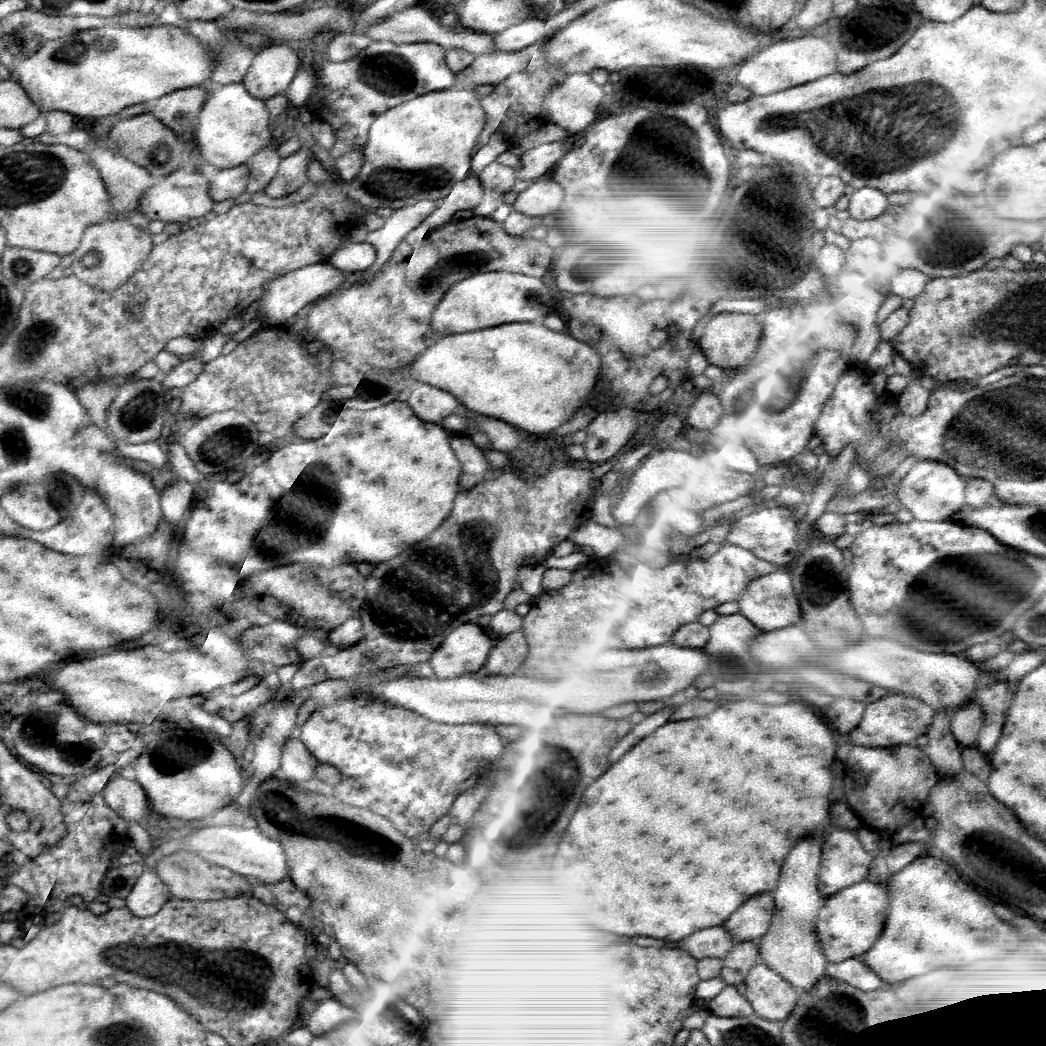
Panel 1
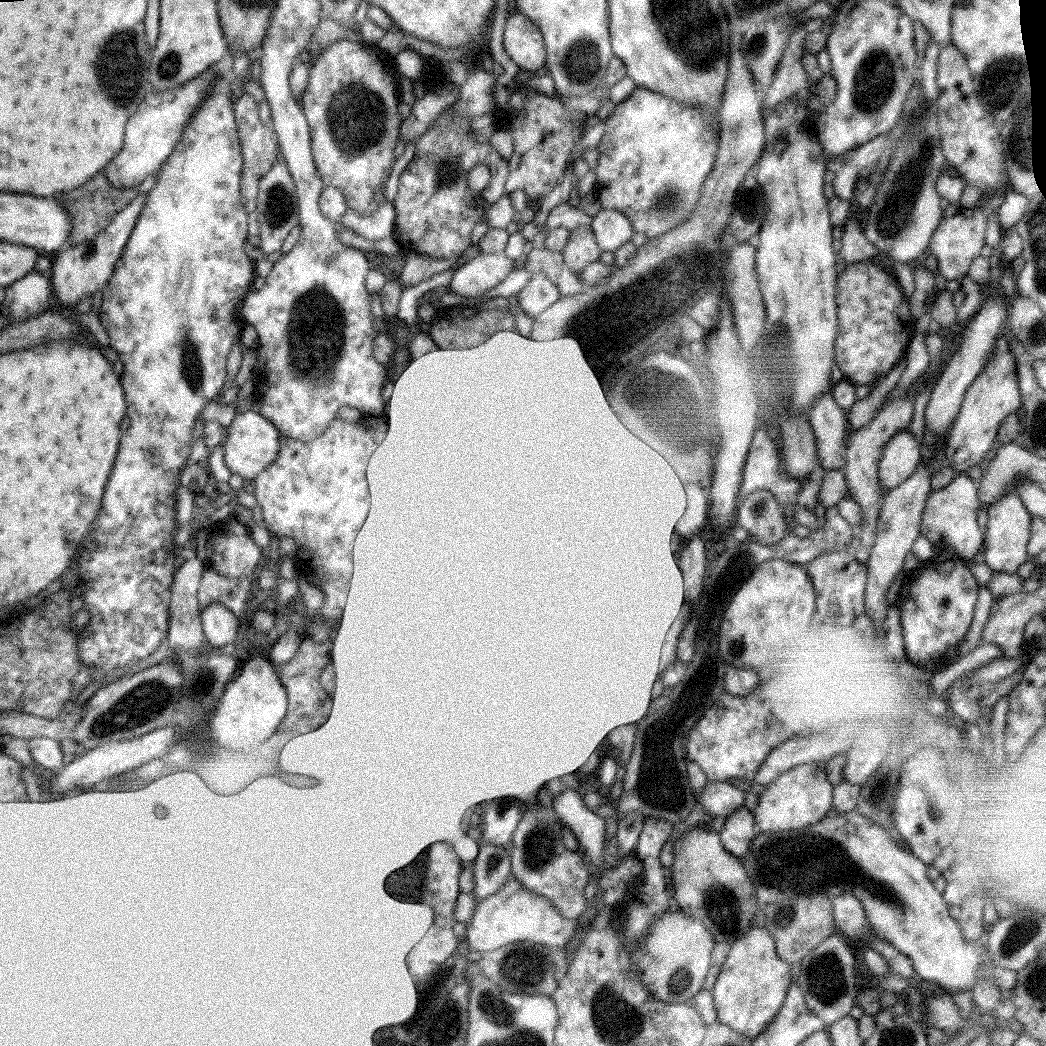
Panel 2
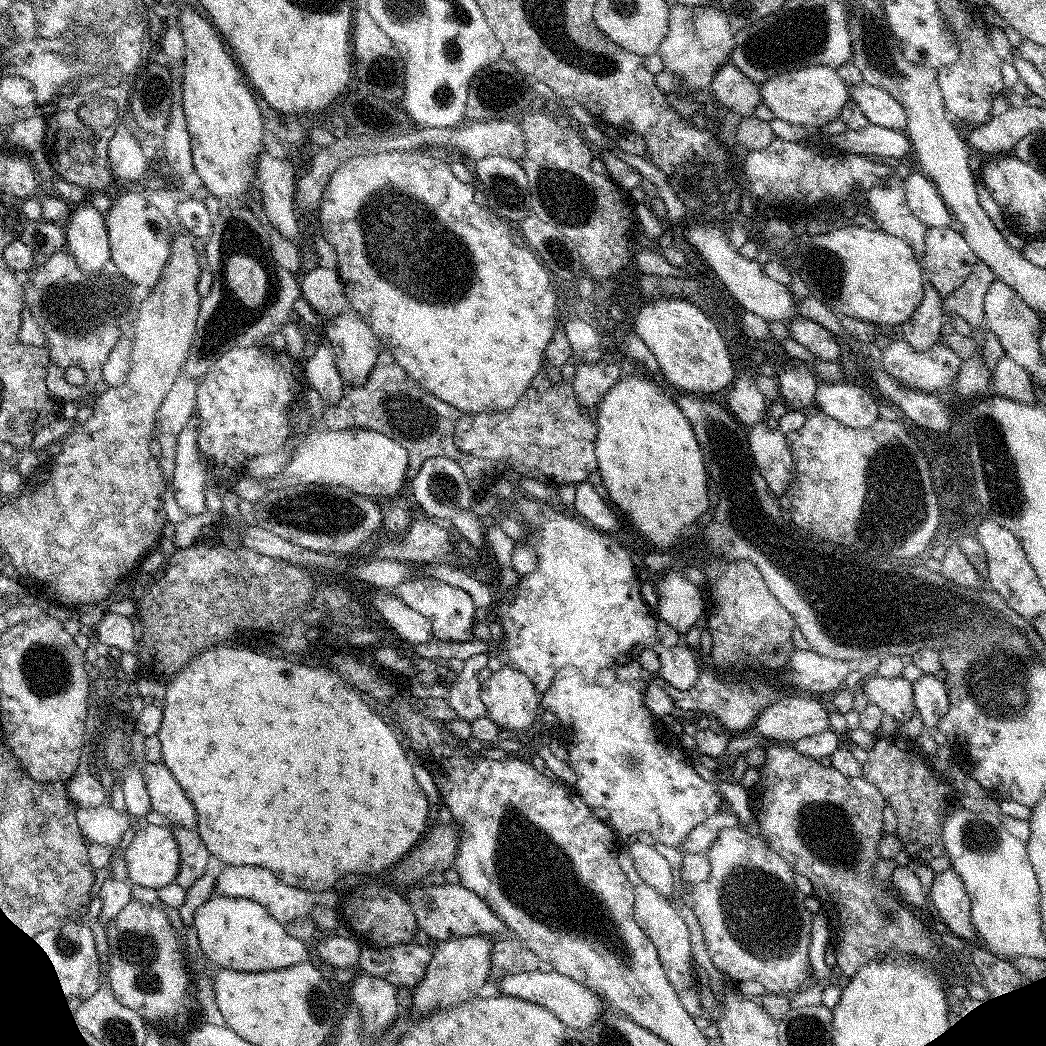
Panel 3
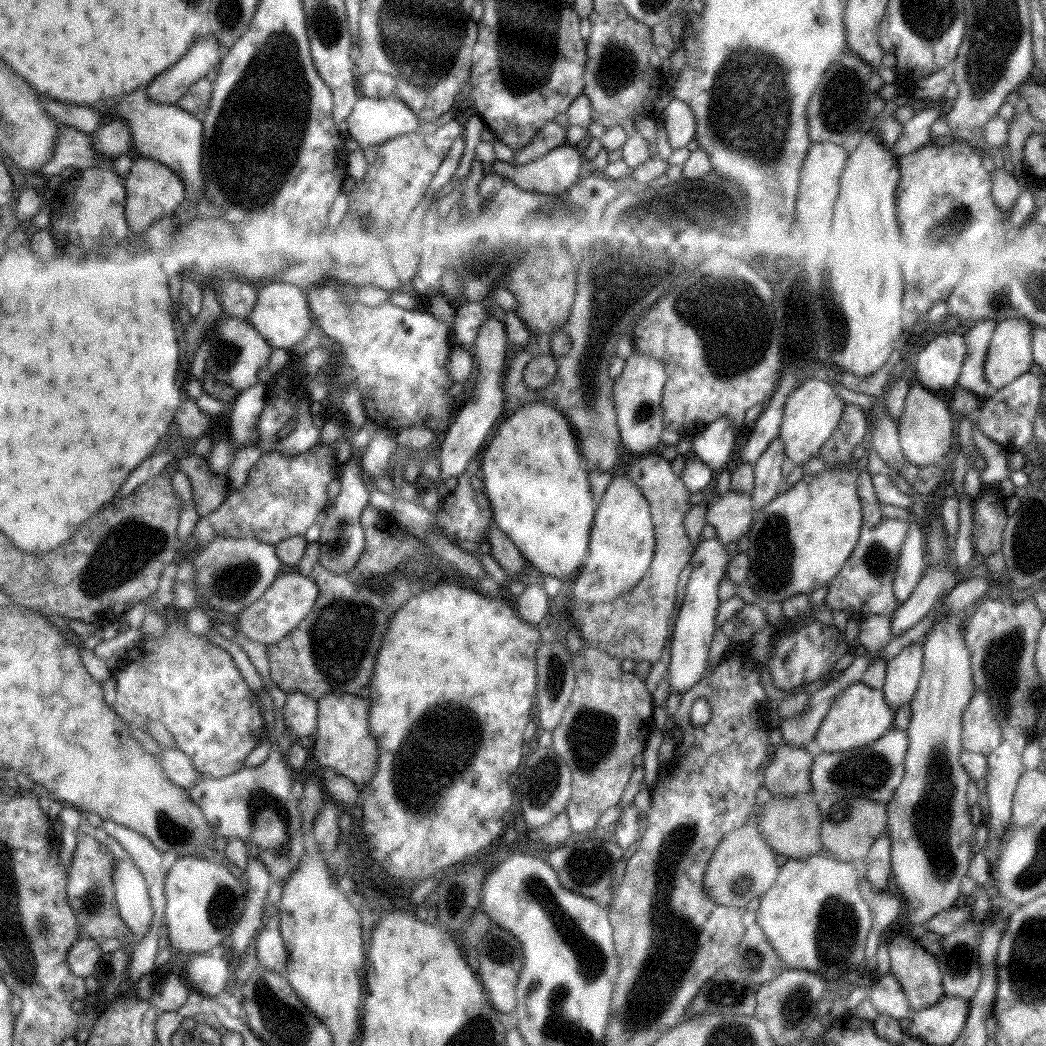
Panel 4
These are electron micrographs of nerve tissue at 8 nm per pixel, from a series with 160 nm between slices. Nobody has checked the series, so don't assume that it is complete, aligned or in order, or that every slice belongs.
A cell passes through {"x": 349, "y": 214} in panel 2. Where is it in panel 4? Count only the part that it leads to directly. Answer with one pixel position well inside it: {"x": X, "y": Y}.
{"x": 371, "y": 123}

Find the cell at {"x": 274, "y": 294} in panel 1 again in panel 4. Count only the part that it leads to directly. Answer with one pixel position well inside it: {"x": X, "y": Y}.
{"x": 690, "y": 641}

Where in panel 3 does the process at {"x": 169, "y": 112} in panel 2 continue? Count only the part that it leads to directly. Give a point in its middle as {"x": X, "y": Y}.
{"x": 576, "y": 1006}

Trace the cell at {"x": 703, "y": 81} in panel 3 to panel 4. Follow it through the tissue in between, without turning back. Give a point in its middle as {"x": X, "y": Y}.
{"x": 791, "y": 826}

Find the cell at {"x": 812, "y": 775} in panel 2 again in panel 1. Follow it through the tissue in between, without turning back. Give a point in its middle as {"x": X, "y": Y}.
{"x": 232, "y": 127}

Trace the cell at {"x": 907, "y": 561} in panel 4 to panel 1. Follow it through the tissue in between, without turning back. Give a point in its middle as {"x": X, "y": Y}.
{"x": 342, "y": 47}

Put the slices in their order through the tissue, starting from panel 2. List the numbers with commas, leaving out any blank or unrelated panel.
2, 3, 4, 1

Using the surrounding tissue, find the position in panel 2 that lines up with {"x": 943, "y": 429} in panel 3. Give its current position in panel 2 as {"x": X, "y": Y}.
{"x": 751, "y": 450}

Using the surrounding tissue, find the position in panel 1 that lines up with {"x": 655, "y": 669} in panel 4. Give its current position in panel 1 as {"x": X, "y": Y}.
{"x": 323, "y": 314}

